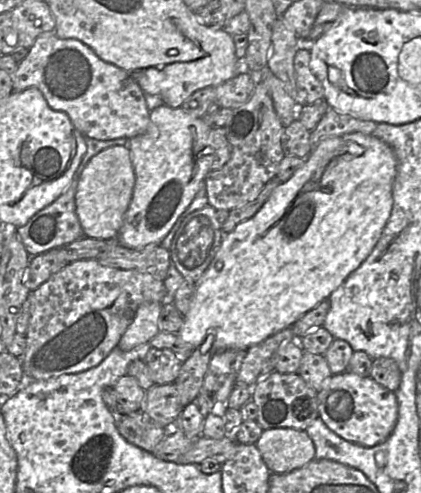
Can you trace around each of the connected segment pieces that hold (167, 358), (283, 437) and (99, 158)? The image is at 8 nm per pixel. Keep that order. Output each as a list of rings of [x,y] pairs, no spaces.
[[[150,348],[144,358],[155,385],[173,383],[180,372],[182,360],[170,349]]]
[[[291,428],[264,430],[255,444],[272,473],[292,472],[315,459],[315,446],[306,431]]]
[[[111,146],[94,155],[79,176],[75,193],[76,214],[84,236],[107,240],[117,237],[128,209],[135,174],[129,149]]]

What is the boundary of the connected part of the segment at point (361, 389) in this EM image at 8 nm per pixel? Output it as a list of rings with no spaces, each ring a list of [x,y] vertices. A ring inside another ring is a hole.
[[[349,371],[332,375],[317,393],[319,417],[341,438],[352,443],[374,447],[385,442],[393,433],[398,419],[398,401],[393,391],[370,377]]]

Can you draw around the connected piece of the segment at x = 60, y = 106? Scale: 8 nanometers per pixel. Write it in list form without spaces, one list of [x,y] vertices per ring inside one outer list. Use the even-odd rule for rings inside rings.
[[[53,31],[38,35],[27,56],[18,63],[17,70],[12,75],[13,91],[21,92],[30,87],[40,90],[52,110],[66,113],[83,137],[97,140],[130,139],[144,134],[149,127],[150,111],[137,82],[123,69],[101,60],[78,39],[61,39]]]

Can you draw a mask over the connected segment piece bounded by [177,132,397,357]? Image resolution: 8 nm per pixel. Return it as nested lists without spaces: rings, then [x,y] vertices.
[[[360,132],[330,137],[321,141],[306,157],[304,164],[285,182],[274,189],[264,205],[250,219],[239,223],[233,231],[224,234],[221,245],[213,260],[194,286],[190,307],[183,317],[177,334],[193,348],[199,347],[210,333],[214,334],[211,357],[220,350],[237,349],[247,351],[271,335],[292,326],[303,314],[322,300],[328,299],[346,278],[369,256],[381,237],[392,208],[392,188],[396,176],[397,161],[393,149],[374,135]]]

